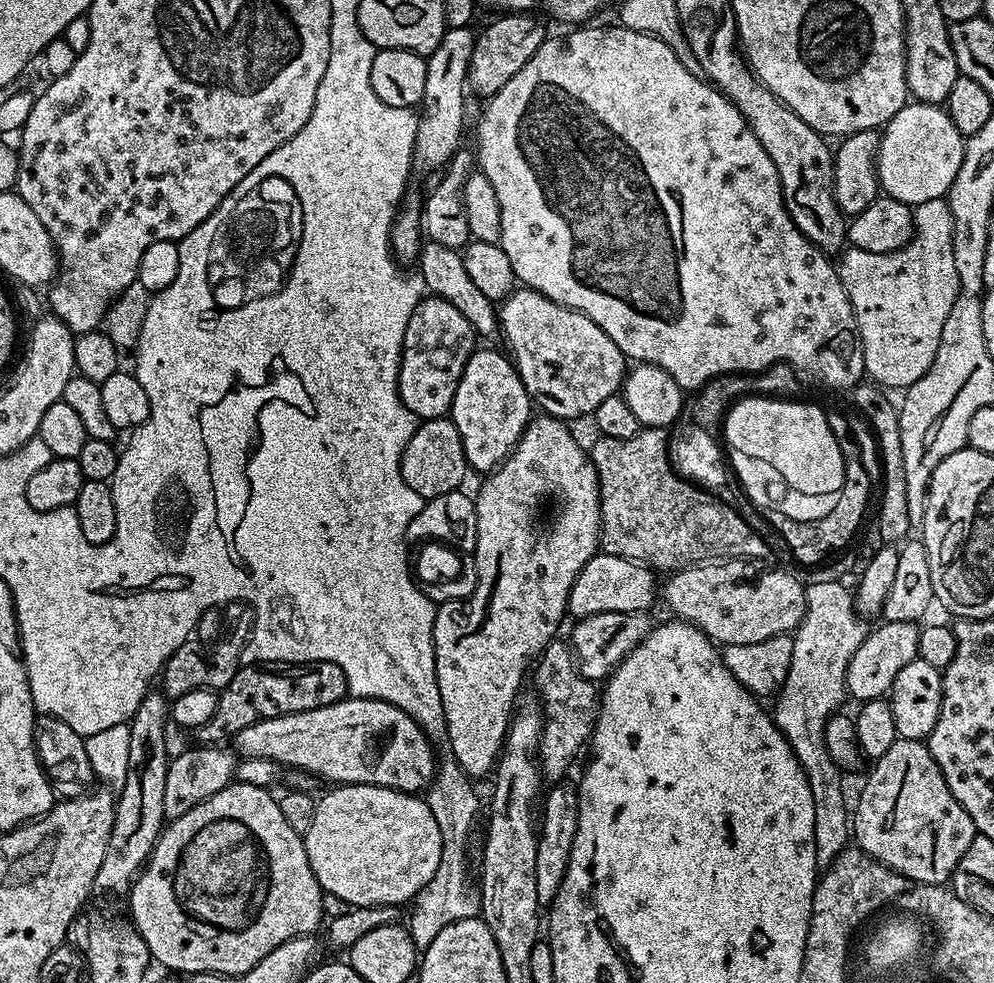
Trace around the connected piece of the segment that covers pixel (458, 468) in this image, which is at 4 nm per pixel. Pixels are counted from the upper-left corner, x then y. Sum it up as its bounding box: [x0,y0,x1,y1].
[400,419,469,501]

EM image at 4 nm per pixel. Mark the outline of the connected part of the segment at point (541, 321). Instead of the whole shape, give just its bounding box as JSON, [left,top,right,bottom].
[498,288,628,420]

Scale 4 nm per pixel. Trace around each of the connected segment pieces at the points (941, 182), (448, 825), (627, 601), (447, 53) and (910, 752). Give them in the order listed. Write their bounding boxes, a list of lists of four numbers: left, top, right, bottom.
[[875,103,966,206],[406,758,481,950],[567,552,658,620],[412,27,477,169],[850,738,978,885]]

